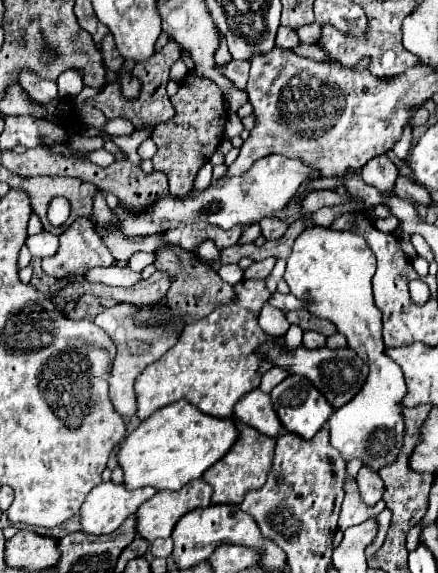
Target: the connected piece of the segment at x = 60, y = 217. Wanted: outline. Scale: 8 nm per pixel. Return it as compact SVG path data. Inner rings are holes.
M64 197L54 198L48 207L47 217L55 227L62 226L70 214L70 204Z

